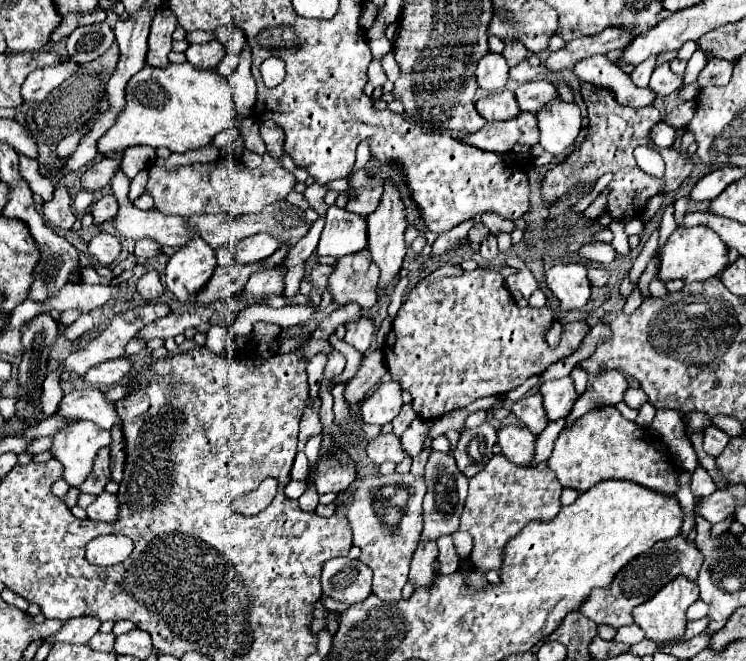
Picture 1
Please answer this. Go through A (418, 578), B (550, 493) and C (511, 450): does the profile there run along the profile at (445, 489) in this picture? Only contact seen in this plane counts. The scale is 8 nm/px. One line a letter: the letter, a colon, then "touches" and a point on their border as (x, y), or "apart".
A: touches (428, 540)
B: touches (464, 503)
C: apart

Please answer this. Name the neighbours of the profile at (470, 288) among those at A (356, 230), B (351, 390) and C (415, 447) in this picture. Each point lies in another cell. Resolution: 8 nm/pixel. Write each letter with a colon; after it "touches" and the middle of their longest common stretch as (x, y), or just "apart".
A: apart
B: touches (384, 362)
C: touches (424, 418)

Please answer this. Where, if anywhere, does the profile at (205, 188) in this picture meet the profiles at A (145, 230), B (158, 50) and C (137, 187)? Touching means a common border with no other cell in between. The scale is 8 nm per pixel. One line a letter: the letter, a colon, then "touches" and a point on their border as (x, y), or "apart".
A: touches (170, 214)
B: apart
C: touches (148, 178)

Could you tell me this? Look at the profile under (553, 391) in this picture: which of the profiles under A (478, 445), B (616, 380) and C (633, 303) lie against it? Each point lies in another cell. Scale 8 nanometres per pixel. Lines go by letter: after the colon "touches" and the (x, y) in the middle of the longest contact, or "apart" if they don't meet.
A: apart
B: touches (572, 406)
C: apart

